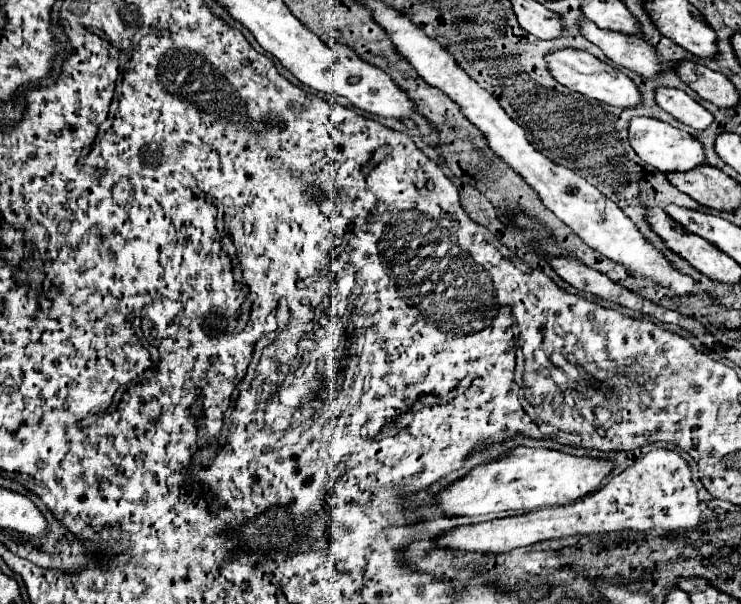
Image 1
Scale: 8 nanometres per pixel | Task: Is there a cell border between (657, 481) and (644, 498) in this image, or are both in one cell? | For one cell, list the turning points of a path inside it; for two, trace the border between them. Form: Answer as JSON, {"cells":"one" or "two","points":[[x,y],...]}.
{"cells":"one","points":[[646,487]]}

